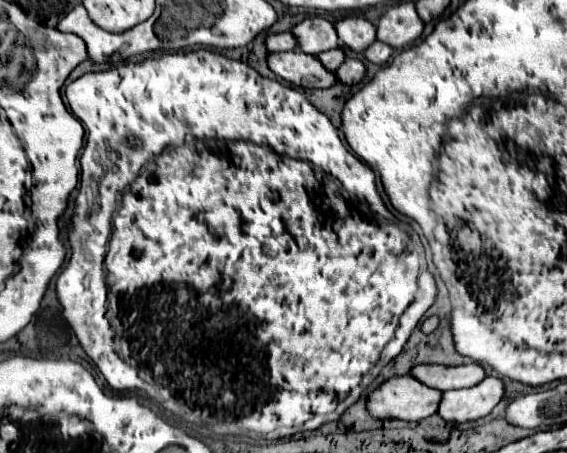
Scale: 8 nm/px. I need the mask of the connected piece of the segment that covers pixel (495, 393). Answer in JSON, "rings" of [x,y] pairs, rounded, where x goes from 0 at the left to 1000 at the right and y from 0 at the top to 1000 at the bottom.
{"rings":[[[859,832],[838,854],[810,863],[781,863],[774,916],[785,929],[838,929],[869,907],[891,876],[891,850],[880,832]]]}

